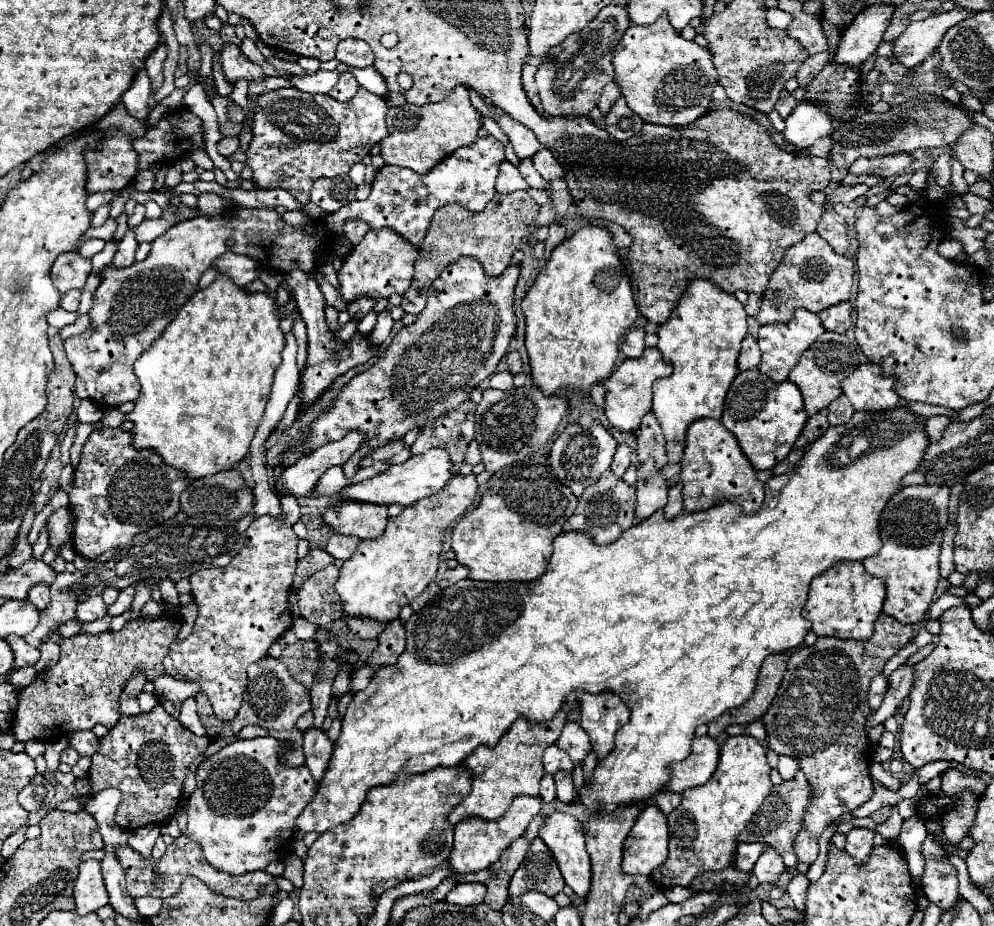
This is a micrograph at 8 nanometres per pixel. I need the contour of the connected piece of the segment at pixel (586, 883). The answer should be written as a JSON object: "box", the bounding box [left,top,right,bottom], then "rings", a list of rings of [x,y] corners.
{"box":[540,811,590,897],"rings":[[[554,811],[552,815],[548,815],[540,827],[540,839],[548,845],[548,849],[554,853],[554,859],[562,871],[562,877],[566,881],[566,885],[572,887],[572,891],[580,897],[586,897],[588,887],[590,887],[590,857],[586,853],[586,843],[584,843],[584,827],[582,823],[562,811]]]}

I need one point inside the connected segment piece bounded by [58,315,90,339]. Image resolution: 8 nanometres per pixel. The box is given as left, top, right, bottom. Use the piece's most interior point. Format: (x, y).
(82, 322)

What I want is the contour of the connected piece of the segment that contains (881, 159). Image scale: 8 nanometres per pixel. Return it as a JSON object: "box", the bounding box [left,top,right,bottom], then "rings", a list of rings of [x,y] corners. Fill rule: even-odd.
{"box":[848,155,912,177],"rings":[[[878,155],[876,159],[856,159],[852,167],[848,169],[854,175],[860,173],[874,173],[880,177],[892,177],[892,175],[902,175],[912,163],[912,155]]]}

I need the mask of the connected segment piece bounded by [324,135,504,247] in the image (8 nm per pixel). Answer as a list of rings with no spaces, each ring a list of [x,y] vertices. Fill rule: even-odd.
[[[488,135],[478,139],[470,147],[456,149],[452,155],[444,157],[436,169],[424,175],[414,173],[412,169],[406,167],[384,165],[382,169],[376,171],[370,197],[366,201],[352,201],[334,213],[328,213],[324,217],[324,225],[328,233],[342,235],[346,219],[362,219],[372,229],[392,227],[414,247],[420,247],[436,209],[446,205],[460,205],[464,209],[472,209],[472,213],[480,213],[488,205],[488,201],[496,193],[494,183],[502,161],[504,161],[504,147],[494,137]]]

